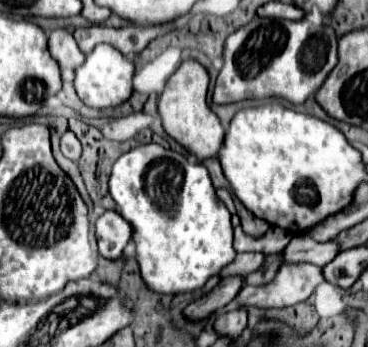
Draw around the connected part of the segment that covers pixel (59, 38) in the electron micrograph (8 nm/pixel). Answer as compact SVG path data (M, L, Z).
M55 29L49 35L49 51L53 55L53 59L69 71L75 71L75 67L79 67L79 63L83 63L85 55L83 51L77 47L75 39L71 33L67 33L65 29Z

